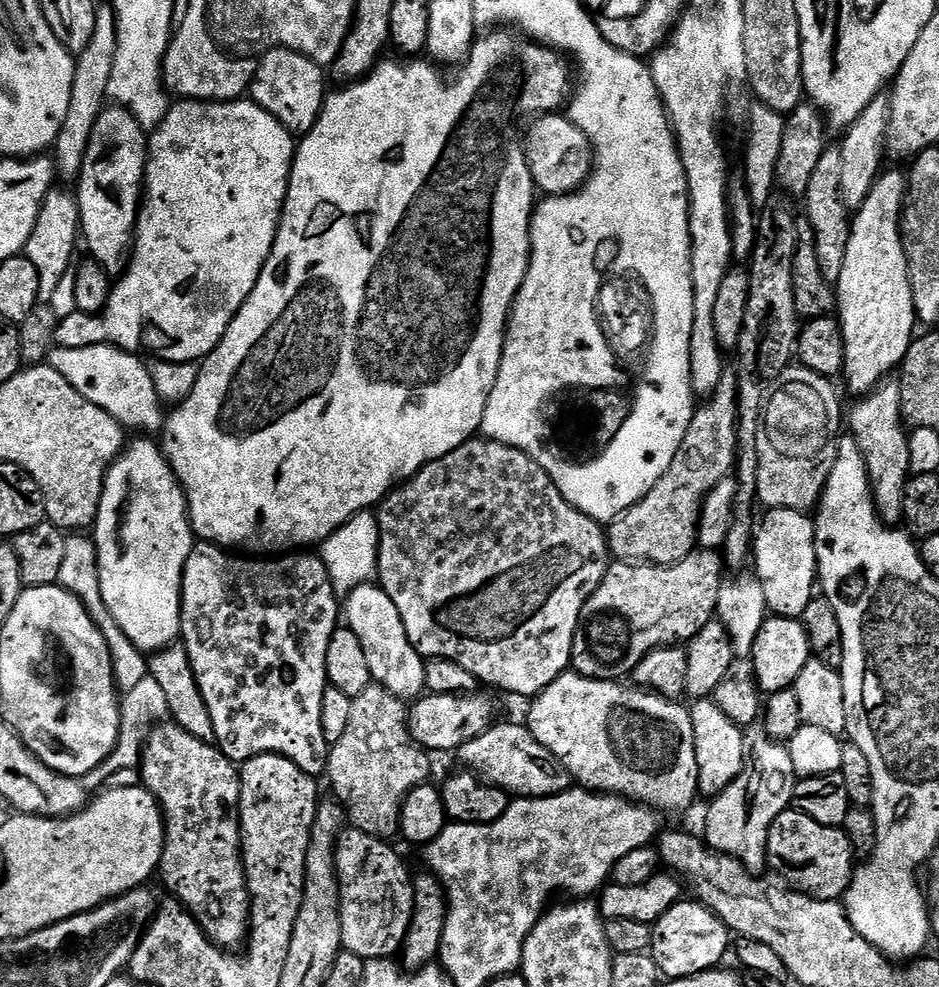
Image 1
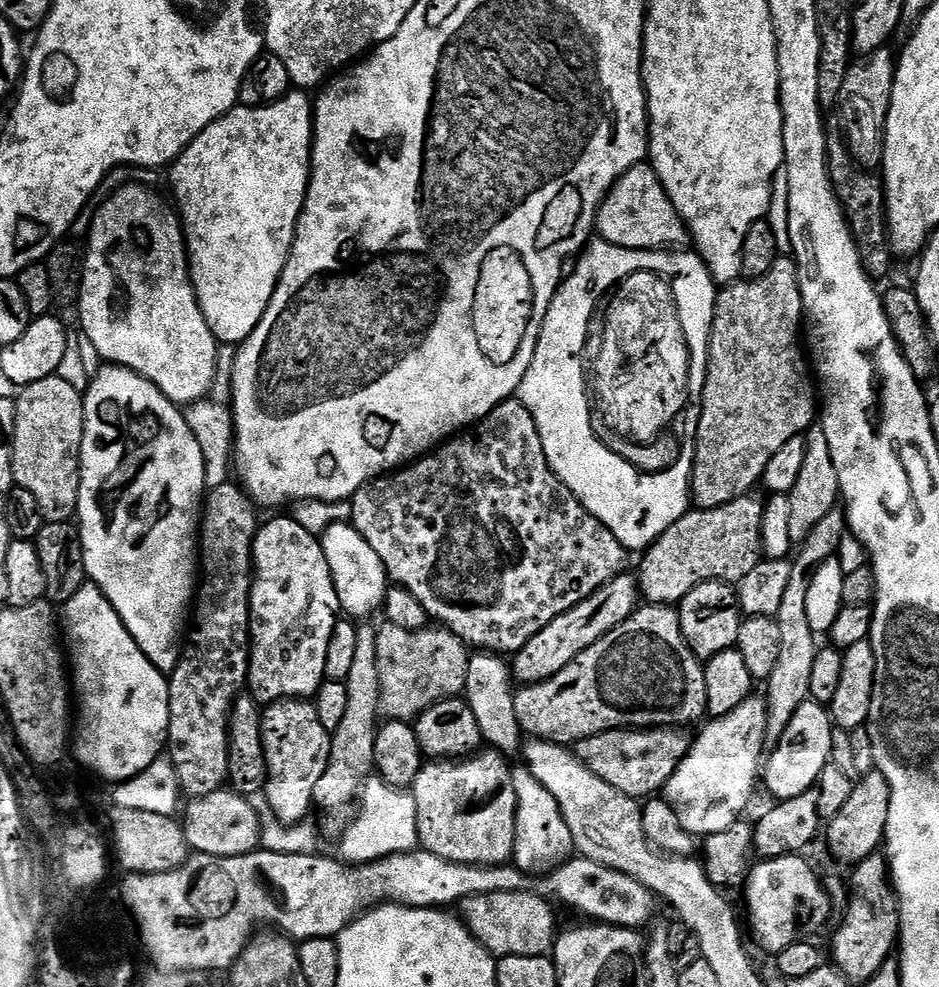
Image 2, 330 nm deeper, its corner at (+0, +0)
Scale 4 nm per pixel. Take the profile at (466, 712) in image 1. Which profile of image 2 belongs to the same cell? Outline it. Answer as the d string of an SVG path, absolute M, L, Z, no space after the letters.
M622 572L604 583L595 593L554 618L547 626L540 628L517 650L510 660L510 672L521 681L521 685L540 684L558 674L582 650L591 646L598 638L616 628L635 611L638 604L638 584L635 577Z

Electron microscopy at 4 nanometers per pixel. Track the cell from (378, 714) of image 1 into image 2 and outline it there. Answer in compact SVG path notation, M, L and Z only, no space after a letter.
M387 622L378 626L375 636L375 658L377 670L377 694L378 712L385 721L403 720L415 721L421 712L437 704L440 700L451 700L459 697L464 690L464 679L468 673L469 653L467 647L461 641L447 631L425 626L418 631L406 630L396 624Z

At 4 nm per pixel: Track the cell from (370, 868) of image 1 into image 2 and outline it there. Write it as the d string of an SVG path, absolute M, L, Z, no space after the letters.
M533 891L478 894L461 900L458 909L468 933L493 957L543 956L551 953L558 932L552 918L553 909L547 900L539 898Z

